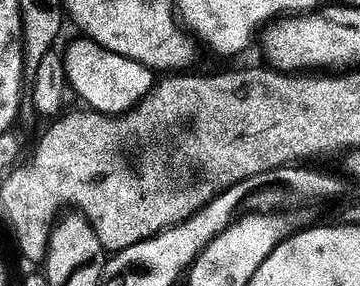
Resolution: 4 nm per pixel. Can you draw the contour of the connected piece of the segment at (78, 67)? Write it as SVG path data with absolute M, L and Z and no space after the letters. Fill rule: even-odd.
M79 36L62 57L70 91L84 101L88 109L110 115L122 115L144 99L157 83L156 73L144 64L107 51L87 37Z

